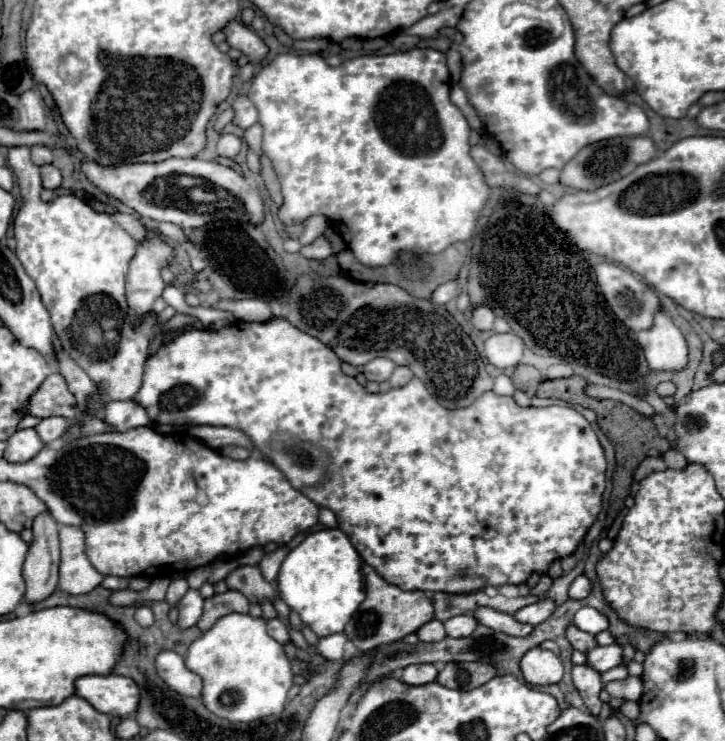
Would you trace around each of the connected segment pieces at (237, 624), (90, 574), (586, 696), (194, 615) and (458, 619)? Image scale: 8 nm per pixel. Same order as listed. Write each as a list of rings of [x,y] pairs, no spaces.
[[[248,614],[222,616],[190,644],[184,662],[202,678],[204,706],[214,716],[232,722],[254,722],[264,716],[278,716],[284,710],[286,694],[294,678],[284,648],[268,636],[264,618],[252,618]]]
[[[60,526],[60,578],[58,588],[68,594],[86,594],[100,586],[104,574],[100,574],[84,552],[84,532],[72,526]]]
[[[574,666],[572,682],[588,708],[602,708],[598,692],[602,690],[604,684],[600,682],[600,674],[596,670],[592,670],[590,666]]]
[[[188,590],[182,600],[178,602],[178,626],[180,628],[190,628],[198,622],[198,618],[202,616],[202,596],[198,594],[198,590]]]
[[[462,614],[462,616],[454,616],[450,620],[444,622],[444,628],[446,628],[446,634],[452,636],[452,638],[464,638],[464,636],[470,636],[474,630],[476,630],[478,622],[470,616],[470,614]]]

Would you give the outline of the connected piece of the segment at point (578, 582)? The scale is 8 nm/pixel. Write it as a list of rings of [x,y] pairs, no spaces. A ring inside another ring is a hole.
[[[582,574],[582,576],[578,576],[578,578],[576,578],[576,580],[570,584],[568,598],[572,598],[572,600],[584,600],[584,598],[588,596],[590,588],[592,588],[590,580],[588,580],[588,578]]]

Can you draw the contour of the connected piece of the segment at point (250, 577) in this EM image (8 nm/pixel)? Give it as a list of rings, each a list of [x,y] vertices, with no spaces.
[[[240,566],[232,570],[224,582],[228,584],[228,590],[236,590],[244,594],[250,604],[262,604],[262,602],[276,600],[274,584],[264,580],[258,566]]]

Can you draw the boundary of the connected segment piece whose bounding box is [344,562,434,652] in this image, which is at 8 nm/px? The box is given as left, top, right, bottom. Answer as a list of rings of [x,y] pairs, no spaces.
[[[362,564],[362,574],[366,580],[366,600],[360,604],[358,612],[346,624],[344,634],[354,642],[360,652],[370,652],[382,644],[390,644],[402,640],[406,634],[418,632],[426,622],[434,618],[434,606],[428,592],[422,590],[402,590],[394,584],[388,584],[372,566]]]

